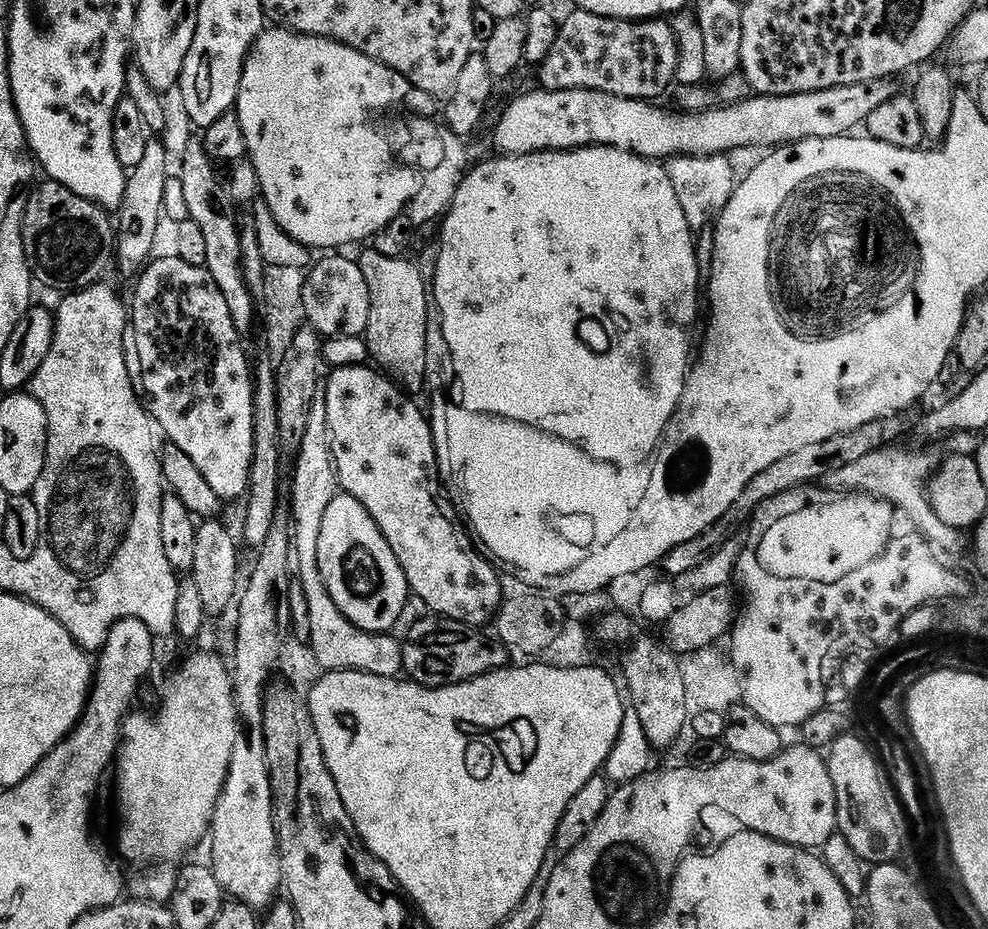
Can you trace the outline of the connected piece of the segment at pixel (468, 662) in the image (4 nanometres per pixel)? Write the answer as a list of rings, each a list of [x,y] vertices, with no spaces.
[[[428,618],[420,620],[404,636],[404,645],[399,645],[398,660],[404,663],[407,679],[423,688],[445,688],[451,684],[461,684],[510,664],[510,653],[505,644],[491,635],[483,636],[483,631],[455,624],[453,620]]]

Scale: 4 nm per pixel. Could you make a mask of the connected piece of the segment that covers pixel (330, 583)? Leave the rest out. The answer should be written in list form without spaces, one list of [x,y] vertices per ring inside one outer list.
[[[337,495],[321,516],[320,527],[326,531],[326,535],[323,535],[318,543],[318,574],[328,593],[345,591],[350,594],[348,598],[350,604],[354,602],[362,604],[367,598],[375,598],[377,587],[366,587],[366,582],[361,576],[368,568],[368,560],[364,557],[364,552],[374,557],[374,562],[377,568],[385,574],[385,579],[392,580],[397,577],[396,559],[391,553],[385,553],[384,536],[357,499],[347,499],[345,495]]]

